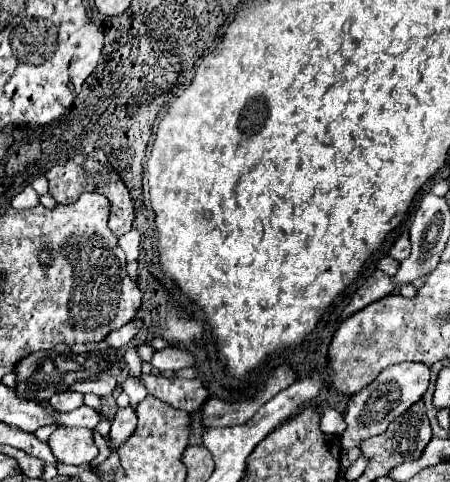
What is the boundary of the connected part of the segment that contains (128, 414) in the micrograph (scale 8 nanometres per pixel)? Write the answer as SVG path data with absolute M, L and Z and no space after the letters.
M131 407L125 409L117 409L115 419L111 423L111 433L109 433L109 443L111 443L111 451L119 451L123 447L123 443L129 439L129 435L133 435L137 425L137 415Z

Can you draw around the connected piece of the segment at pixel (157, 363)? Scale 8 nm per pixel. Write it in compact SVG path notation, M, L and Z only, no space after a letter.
M167 347L167 349L161 349L161 351L153 353L151 365L159 373L177 371L177 369L183 369L183 367L191 367L193 365L193 355L189 355L187 351L175 349L175 347Z

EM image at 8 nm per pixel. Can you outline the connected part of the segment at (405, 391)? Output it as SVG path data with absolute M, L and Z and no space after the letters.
M405 361L387 367L373 383L369 383L369 387L365 387L365 391L359 391L357 395L351 397L345 411L347 431L345 435L341 435L343 449L351 449L373 435L381 435L397 415L405 413L413 403L417 403L423 397L427 385L429 385L429 367L423 363Z

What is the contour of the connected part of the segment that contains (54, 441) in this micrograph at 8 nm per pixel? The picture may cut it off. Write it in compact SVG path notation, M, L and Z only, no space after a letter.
M59 427L49 439L49 447L53 455L67 465L89 465L97 457L97 447L89 429Z

